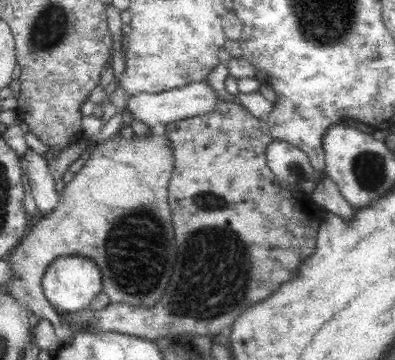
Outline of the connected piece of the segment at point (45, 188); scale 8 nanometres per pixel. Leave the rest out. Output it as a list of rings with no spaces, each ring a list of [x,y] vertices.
[[[25,148],[23,158],[25,158],[23,172],[29,178],[27,182],[31,184],[39,212],[51,214],[55,210],[55,206],[59,204],[59,194],[55,192],[55,178],[49,170],[49,162],[45,160],[45,156],[41,156],[39,152],[35,152],[31,148]]]

